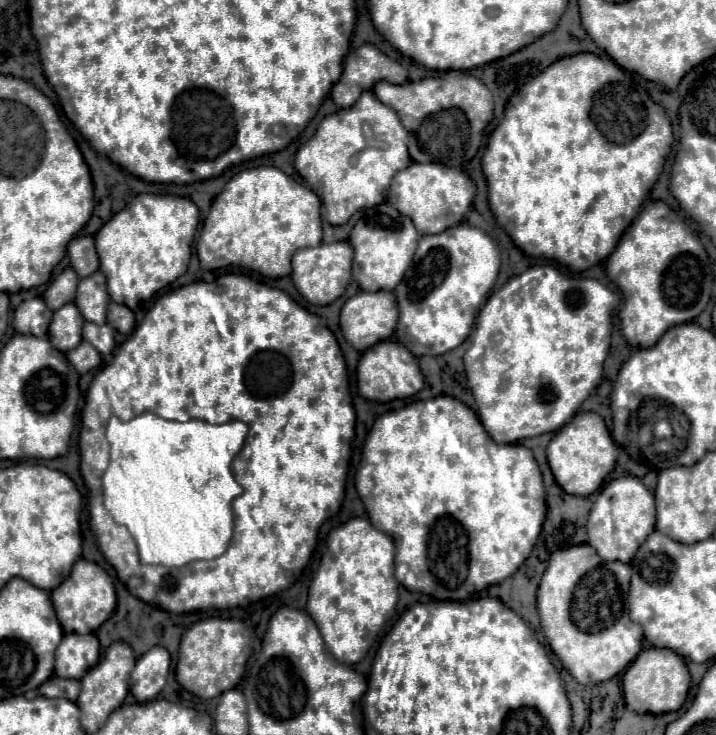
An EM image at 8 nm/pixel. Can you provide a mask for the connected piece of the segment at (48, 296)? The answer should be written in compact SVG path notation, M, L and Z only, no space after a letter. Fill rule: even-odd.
M72 268L62 270L48 286L48 290L44 292L44 300L48 304L50 310L62 308L64 304L74 300L76 294L76 284L78 284L78 276L76 272L72 272Z

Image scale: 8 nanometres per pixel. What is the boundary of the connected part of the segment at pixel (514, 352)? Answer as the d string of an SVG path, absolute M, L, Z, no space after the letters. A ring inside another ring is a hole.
M542 264L542 266L530 266L524 274L518 274L511 277L508 282L496 290L488 302L486 308L482 308L478 313L473 330L469 337L470 346L468 352L464 354L464 368L466 368L466 378L468 378L468 386L474 394L475 407L482 426L486 428L486 432L496 440L496 442L504 442L504 444L514 444L516 440L522 438L532 438L532 436L540 436L540 432L556 432L560 430L580 408L580 404L588 398L588 394L600 384L602 380L602 364L604 358L608 354L606 348L610 348L610 328L612 328L612 312L616 310L620 298L608 290L604 284L600 284L598 280L592 278L572 278L562 274L558 268L550 266L550 264Z

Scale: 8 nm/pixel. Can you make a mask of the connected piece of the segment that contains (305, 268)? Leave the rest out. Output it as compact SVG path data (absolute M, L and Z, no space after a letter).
M332 242L320 244L316 248L302 248L296 250L292 256L292 282L310 304L326 306L344 294L350 282L350 268L352 268L352 246L348 242Z

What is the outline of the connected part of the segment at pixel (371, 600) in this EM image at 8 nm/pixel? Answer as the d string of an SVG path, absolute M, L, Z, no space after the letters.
M350 518L328 534L326 546L308 590L306 612L316 622L330 654L342 664L356 664L398 602L394 544L388 534L376 530L366 518Z

